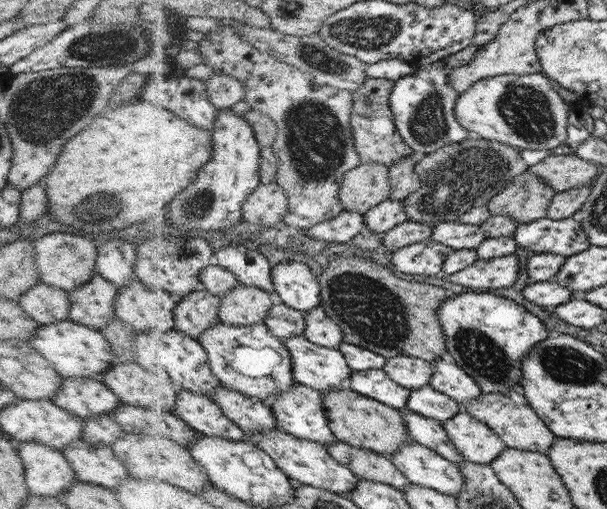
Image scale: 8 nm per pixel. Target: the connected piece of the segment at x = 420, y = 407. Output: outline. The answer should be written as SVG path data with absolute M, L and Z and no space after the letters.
M430 385L410 390L405 408L441 423L462 411L461 405L453 398Z

